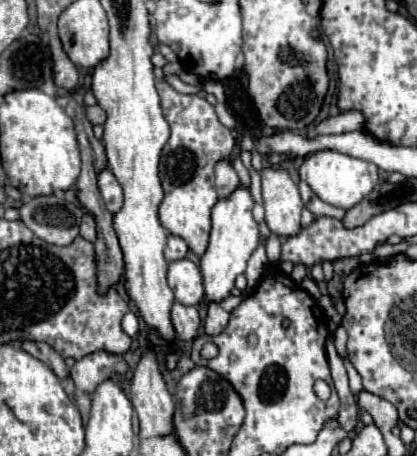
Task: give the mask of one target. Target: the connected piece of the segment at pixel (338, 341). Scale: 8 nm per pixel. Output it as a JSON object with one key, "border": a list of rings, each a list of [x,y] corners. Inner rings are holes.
{"border":[[[340,324],[334,332],[334,346],[336,346],[336,352],[340,358],[346,358],[346,340],[348,340],[348,334],[346,334],[344,326]]]}

